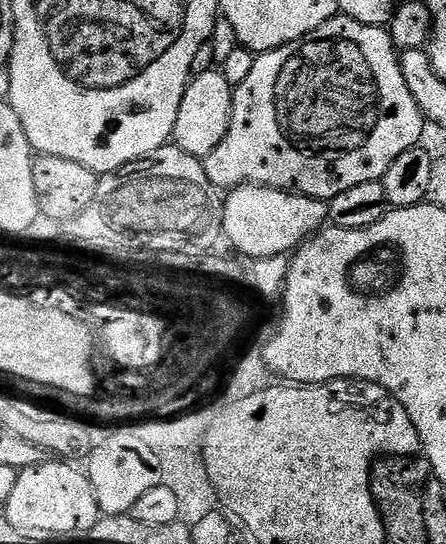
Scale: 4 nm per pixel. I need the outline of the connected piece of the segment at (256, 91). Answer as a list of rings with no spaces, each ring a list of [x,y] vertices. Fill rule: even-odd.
[[[338,16],[327,20],[315,32],[303,36],[286,46],[280,46],[274,50],[268,50],[265,54],[258,54],[255,60],[255,68],[247,75],[247,80],[239,84],[233,91],[233,107],[231,108],[231,124],[227,128],[227,136],[203,160],[207,180],[215,184],[215,188],[222,192],[234,190],[237,186],[252,184],[254,186],[270,186],[276,190],[287,190],[290,194],[302,194],[308,198],[314,198],[328,204],[339,192],[347,192],[347,188],[356,188],[358,184],[371,184],[384,179],[387,168],[403,156],[411,148],[422,145],[421,137],[425,134],[427,119],[421,113],[419,104],[415,104],[415,96],[411,96],[407,84],[403,80],[399,51],[394,46],[388,29],[383,26],[371,24],[359,24],[359,20],[351,20],[344,16]]]

